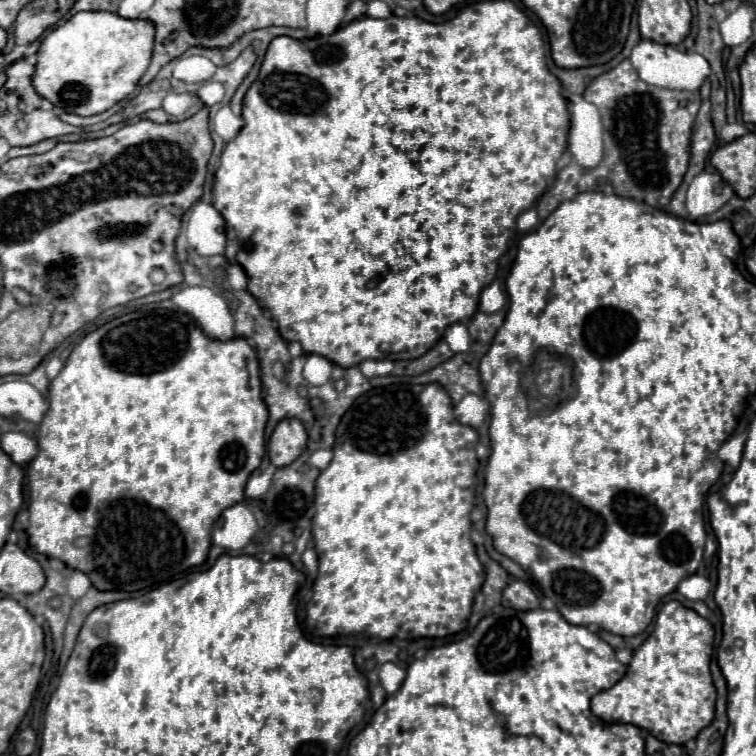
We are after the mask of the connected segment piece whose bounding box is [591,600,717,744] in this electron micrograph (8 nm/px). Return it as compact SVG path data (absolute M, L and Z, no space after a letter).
M675 600L663 604L663 606L659 608L659 612L657 612L657 618L655 618L655 630L653 630L651 636L635 650L633 660L631 660L629 670L627 670L627 676L625 676L623 680L619 680L615 686L611 686L609 690L603 690L603 692L595 694L595 696L591 698L591 712L593 712L597 718L601 718L603 722L611 722L611 724L613 724L613 722L623 722L623 724L633 724L633 726L645 728L645 730L649 730L655 738L659 738L659 740L663 740L663 742L669 742L669 744L685 744L689 738L695 738L695 736L699 734L699 730L705 728L705 726L713 720L713 714L715 714L715 696L717 696L717 692L715 692L715 686L713 686L713 680L711 680L711 670L709 670L711 652L713 652L713 636L715 636L715 632L713 632L713 628L711 628L711 624L709 624L705 618L701 618L695 610L685 608L681 602L675 602Z

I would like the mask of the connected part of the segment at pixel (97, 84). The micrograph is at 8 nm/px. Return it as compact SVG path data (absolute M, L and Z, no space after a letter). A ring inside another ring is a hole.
M101 10L77 12L41 42L33 86L53 106L67 112L79 116L101 114L135 90L151 62L153 38L155 26L149 20L127 20Z

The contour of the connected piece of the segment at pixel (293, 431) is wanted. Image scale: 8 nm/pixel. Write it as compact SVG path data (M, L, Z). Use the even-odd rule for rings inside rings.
M297 418L281 420L267 444L267 452L273 466L289 466L293 460L301 456L307 446L307 432Z

